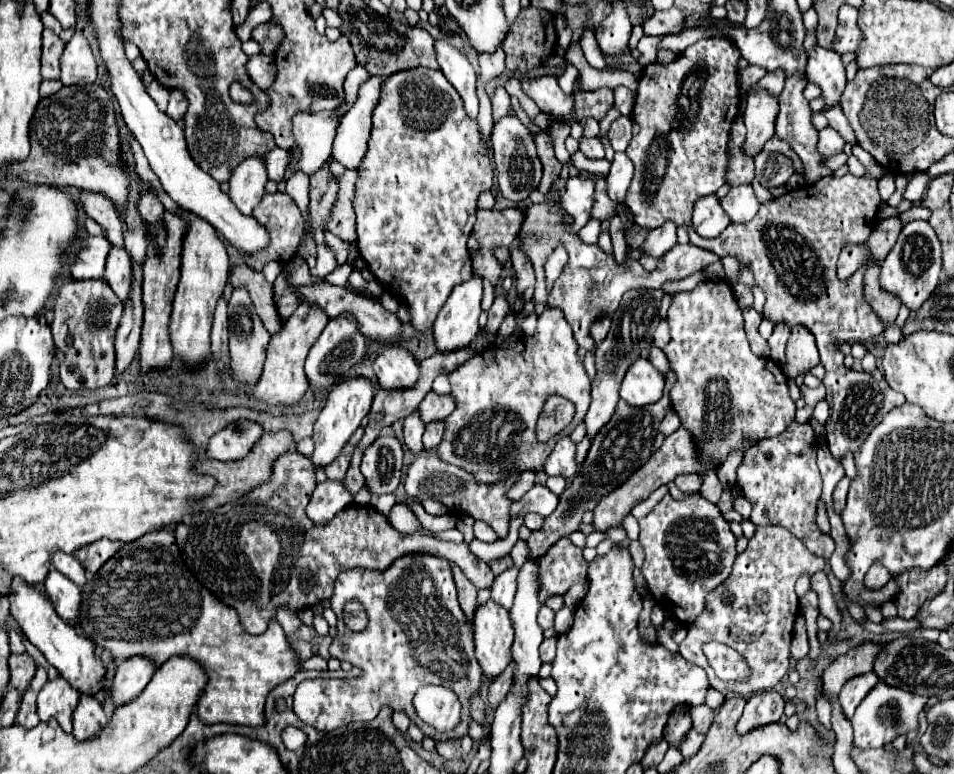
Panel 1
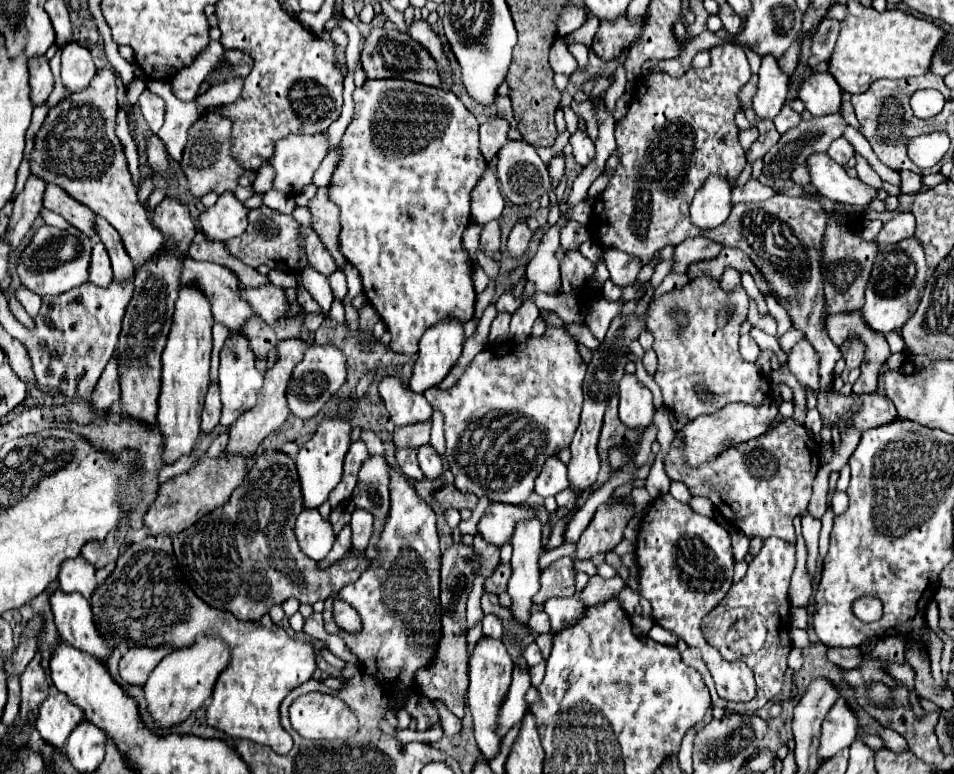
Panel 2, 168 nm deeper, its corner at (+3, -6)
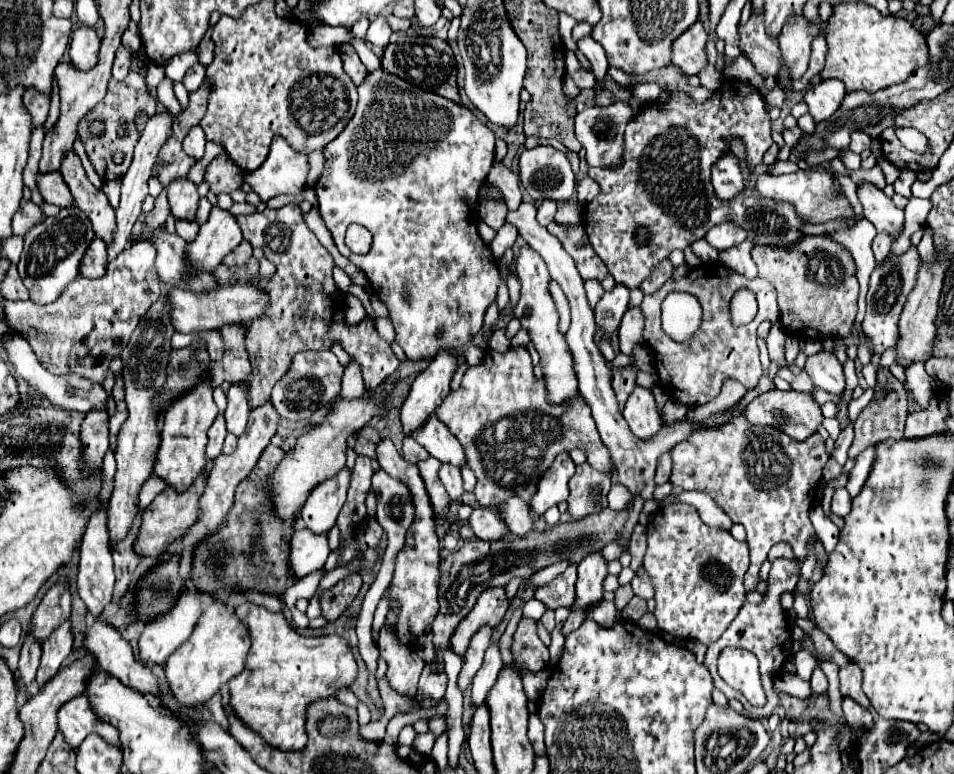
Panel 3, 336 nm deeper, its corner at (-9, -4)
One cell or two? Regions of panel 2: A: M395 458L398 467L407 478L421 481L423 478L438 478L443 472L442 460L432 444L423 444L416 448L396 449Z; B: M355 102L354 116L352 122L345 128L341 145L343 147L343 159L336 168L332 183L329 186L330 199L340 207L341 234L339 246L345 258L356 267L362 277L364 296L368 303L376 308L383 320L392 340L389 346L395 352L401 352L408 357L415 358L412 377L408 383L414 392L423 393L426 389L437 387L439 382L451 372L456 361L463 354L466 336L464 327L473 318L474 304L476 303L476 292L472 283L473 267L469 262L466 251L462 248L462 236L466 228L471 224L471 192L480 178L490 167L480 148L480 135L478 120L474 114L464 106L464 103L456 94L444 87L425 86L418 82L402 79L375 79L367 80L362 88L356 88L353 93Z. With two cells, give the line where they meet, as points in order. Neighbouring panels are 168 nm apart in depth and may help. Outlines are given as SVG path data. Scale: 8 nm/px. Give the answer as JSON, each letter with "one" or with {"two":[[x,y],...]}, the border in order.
{"A":{"two":[[417,449],[417,462],[425,477]]},"B":{"two":[[466,323],[459,316],[445,315],[422,334],[415,358]]}}

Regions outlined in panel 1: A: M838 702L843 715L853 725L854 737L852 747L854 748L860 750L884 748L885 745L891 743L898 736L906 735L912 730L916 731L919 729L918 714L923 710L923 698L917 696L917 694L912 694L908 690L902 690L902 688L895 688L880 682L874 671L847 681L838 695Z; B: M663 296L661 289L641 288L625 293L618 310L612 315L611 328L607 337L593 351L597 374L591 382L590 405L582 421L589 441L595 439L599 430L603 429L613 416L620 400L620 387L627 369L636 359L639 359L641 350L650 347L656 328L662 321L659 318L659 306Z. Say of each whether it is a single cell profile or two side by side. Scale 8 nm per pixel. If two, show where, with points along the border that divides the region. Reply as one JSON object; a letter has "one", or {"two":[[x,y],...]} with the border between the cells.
{"A":{"two":[[879,682],[854,709],[850,720]]},"B":"one"}

